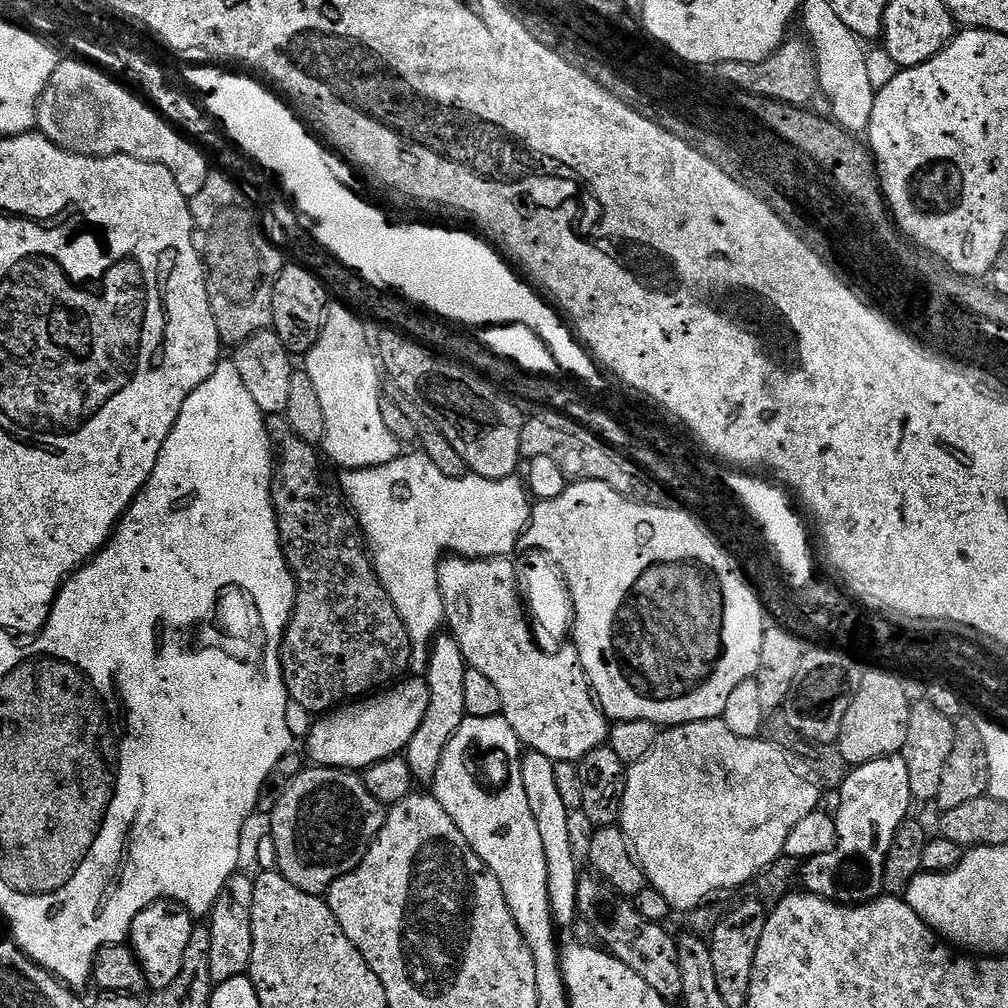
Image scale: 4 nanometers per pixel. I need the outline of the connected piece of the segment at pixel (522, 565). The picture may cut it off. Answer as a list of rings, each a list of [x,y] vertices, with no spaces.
[[[539,550],[521,551],[514,563],[516,579],[520,581],[522,599],[526,605],[526,615],[532,625],[532,637],[546,654],[563,653],[564,643],[569,643],[572,625],[576,622],[574,602],[566,578],[561,574],[559,566]]]

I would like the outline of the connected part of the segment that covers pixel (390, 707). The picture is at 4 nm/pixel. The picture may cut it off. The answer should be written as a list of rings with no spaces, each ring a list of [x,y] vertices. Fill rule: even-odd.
[[[401,679],[367,698],[349,702],[321,715],[306,737],[307,759],[321,768],[363,770],[374,762],[401,755],[407,749],[410,738],[414,738],[414,730],[422,726],[422,718],[426,716],[426,706],[430,702],[427,679],[408,679]]]

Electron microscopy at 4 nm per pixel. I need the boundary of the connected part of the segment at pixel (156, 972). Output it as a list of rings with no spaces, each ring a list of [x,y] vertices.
[[[159,900],[146,906],[134,918],[132,929],[128,932],[130,947],[144,971],[144,983],[152,992],[161,992],[182,970],[182,957],[186,946],[190,946],[190,934],[194,927],[194,918],[178,902]]]

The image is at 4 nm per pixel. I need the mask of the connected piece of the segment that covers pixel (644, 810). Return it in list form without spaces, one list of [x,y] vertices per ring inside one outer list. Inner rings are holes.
[[[720,718],[699,720],[693,724],[678,724],[661,731],[650,752],[627,769],[618,826],[624,831],[624,837],[627,838],[628,843],[632,845],[632,851],[650,887],[658,890],[662,898],[666,898],[669,909],[691,913],[703,900],[705,903],[714,894],[714,889],[723,885],[737,884],[741,880],[750,883],[768,868],[768,861],[775,857],[776,852],[784,851],[786,838],[790,838],[790,830],[798,826],[798,822],[806,818],[806,814],[815,812],[821,807],[820,792],[814,784],[811,779],[803,781],[792,775],[780,752],[776,752],[775,743],[771,739],[742,738],[734,734],[734,730],[725,726],[723,719]]]

